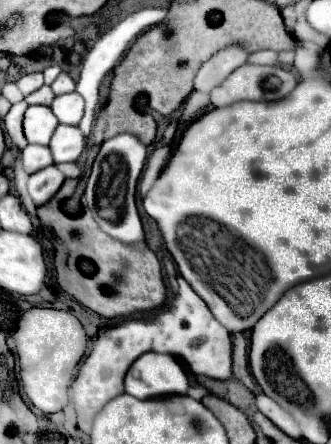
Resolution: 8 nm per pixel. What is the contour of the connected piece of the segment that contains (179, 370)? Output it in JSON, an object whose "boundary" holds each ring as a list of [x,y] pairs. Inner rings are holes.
{"boundary":[[[142,354],[126,374],[126,392],[134,398],[186,394],[190,388],[186,370],[168,354]],[[134,368],[134,372],[130,372]]]}

